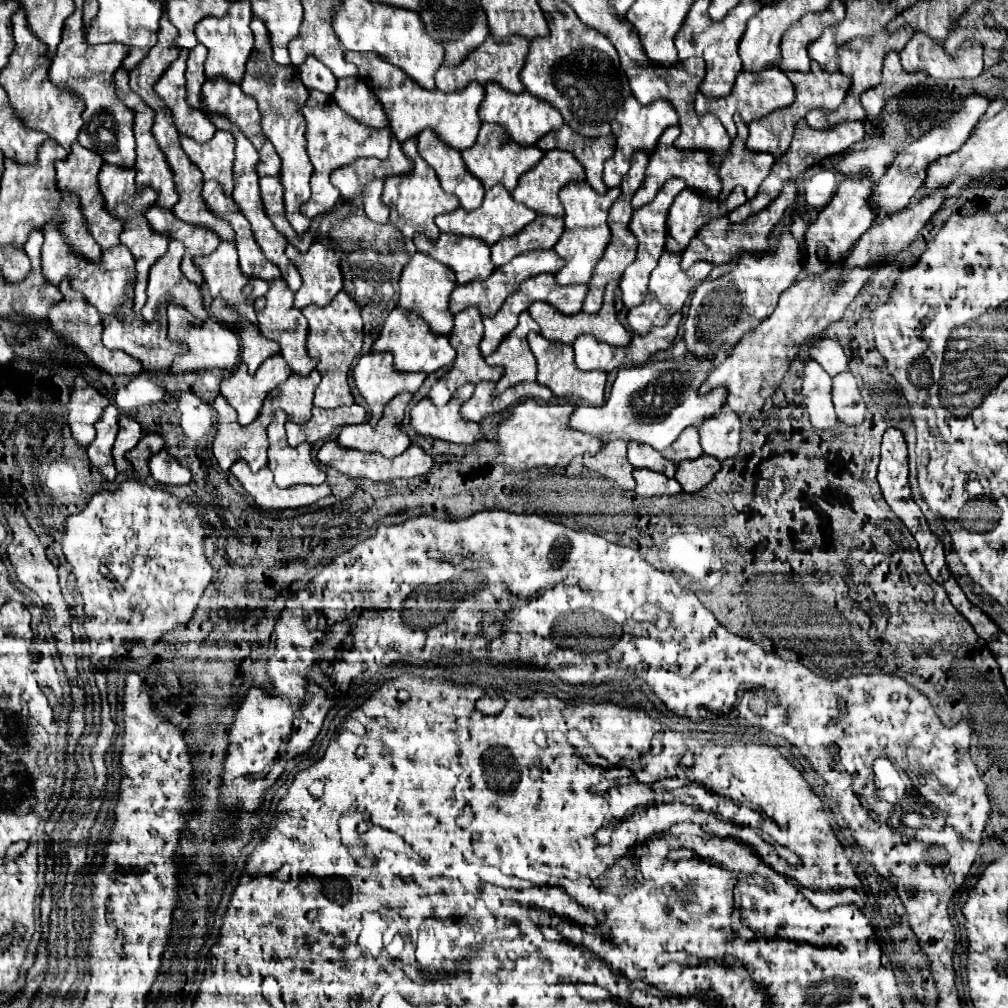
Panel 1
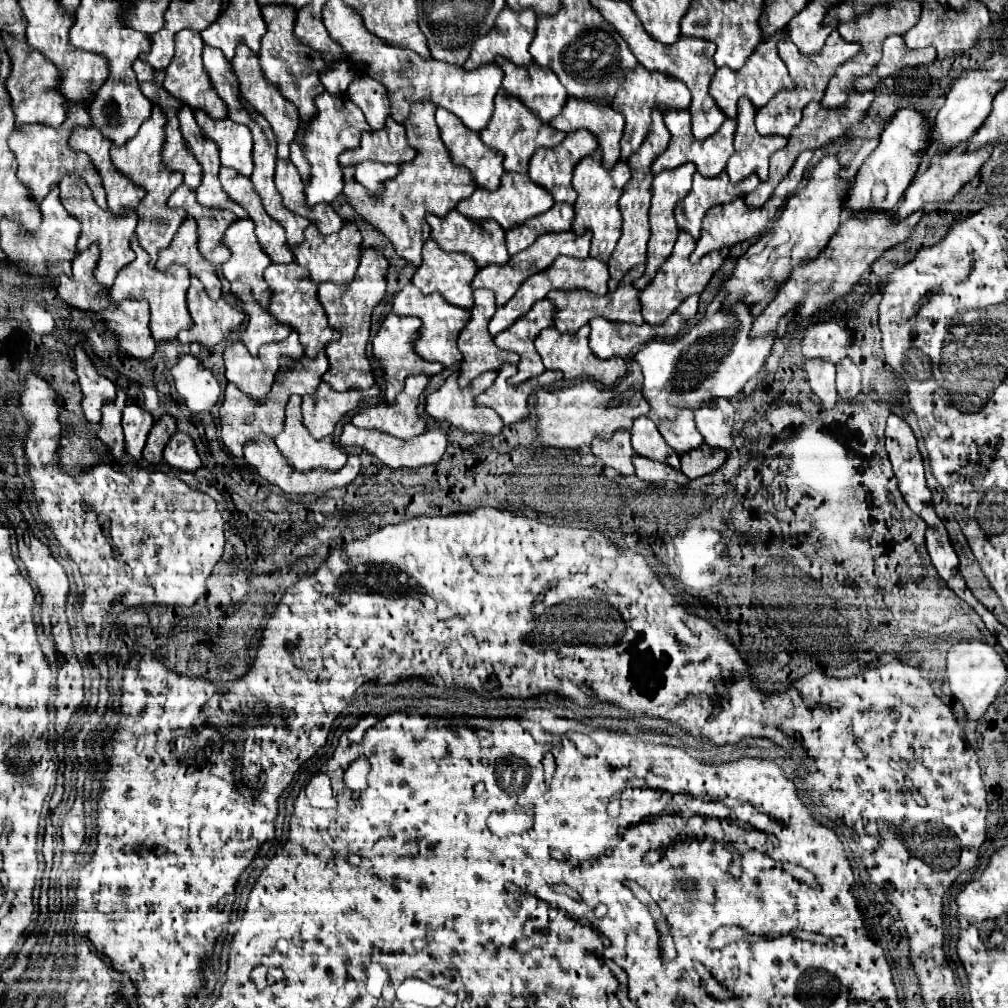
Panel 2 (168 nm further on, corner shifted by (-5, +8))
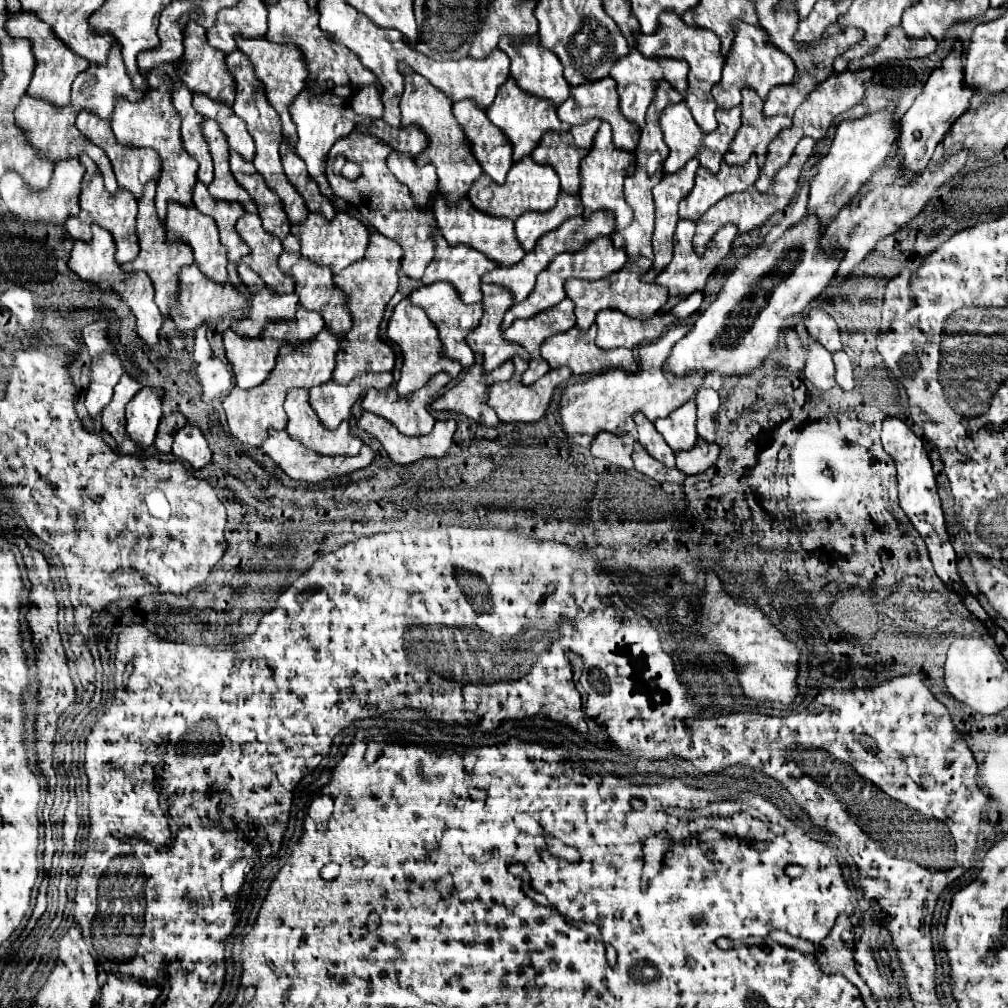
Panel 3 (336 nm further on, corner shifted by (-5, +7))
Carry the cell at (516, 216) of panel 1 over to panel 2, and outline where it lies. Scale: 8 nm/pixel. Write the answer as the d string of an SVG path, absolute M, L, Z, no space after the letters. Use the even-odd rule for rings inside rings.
M505 172L503 178L501 178L501 186L495 192L477 188L473 192L473 196L461 200L455 210L461 212L463 216L471 218L471 220L497 220L503 230L509 230L509 228L513 228L517 224L523 224L531 216L547 212L553 204L555 202L549 196L549 192L545 192L543 188L537 188L537 184L533 184L529 180L529 176L517 174L517 172Z

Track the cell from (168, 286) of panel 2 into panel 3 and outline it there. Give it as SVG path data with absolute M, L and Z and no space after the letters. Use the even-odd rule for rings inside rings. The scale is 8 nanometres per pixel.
M153 181L153 185L145 185L145 195L141 195L141 199L139 199L137 233L139 233L141 251L139 251L137 259L133 259L129 265L123 265L123 267L125 269L127 267L133 267L133 269L147 271L147 275L151 277L153 287L155 287L155 303L159 305L161 313L165 317L169 317L171 307L177 307L177 299L175 299L175 295L179 291L177 273L179 273L179 269L183 265L191 265L193 263L193 249L189 249L189 245L185 245L185 241L169 241L167 229L165 229L165 225L161 225L161 221L157 221L157 211L153 209L155 189L157 189L157 183L155 181Z

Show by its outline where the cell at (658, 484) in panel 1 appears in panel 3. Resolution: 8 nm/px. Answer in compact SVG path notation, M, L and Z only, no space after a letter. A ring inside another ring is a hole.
M641 447L635 449L633 453L633 461L635 461L635 469L655 481L665 481L667 477L667 467L661 465L661 461L653 459L649 453L645 453Z

